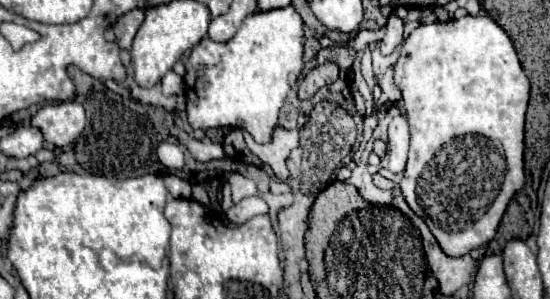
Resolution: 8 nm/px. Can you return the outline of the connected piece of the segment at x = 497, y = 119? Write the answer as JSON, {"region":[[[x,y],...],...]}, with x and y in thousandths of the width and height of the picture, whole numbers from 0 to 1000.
{"region":[[[844,54],[844,60],[833,60],[833,67],[815,67],[815,74],[764,80],[760,94],[753,94],[742,114],[742,127],[731,147],[727,194],[720,207],[716,268],[720,268],[724,294],[731,301],[738,395],[745,408],[745,522],[742,522],[742,548],[738,548],[738,569],[735,569],[738,582],[727,602],[727,635],[735,649],[735,669],[778,749],[782,776],[796,803],[807,849],[815,849],[822,863],[833,863],[833,856],[847,856],[862,829],[887,823],[887,809],[902,783],[902,763],[909,749],[913,716],[920,709],[924,676],[931,669],[938,635],[945,635],[956,609],[956,582],[953,582],[953,381],[956,381],[956,355],[960,355],[964,268],[945,221],[945,201],[938,187],[938,167],[931,154],[927,120],[891,54]]]}

